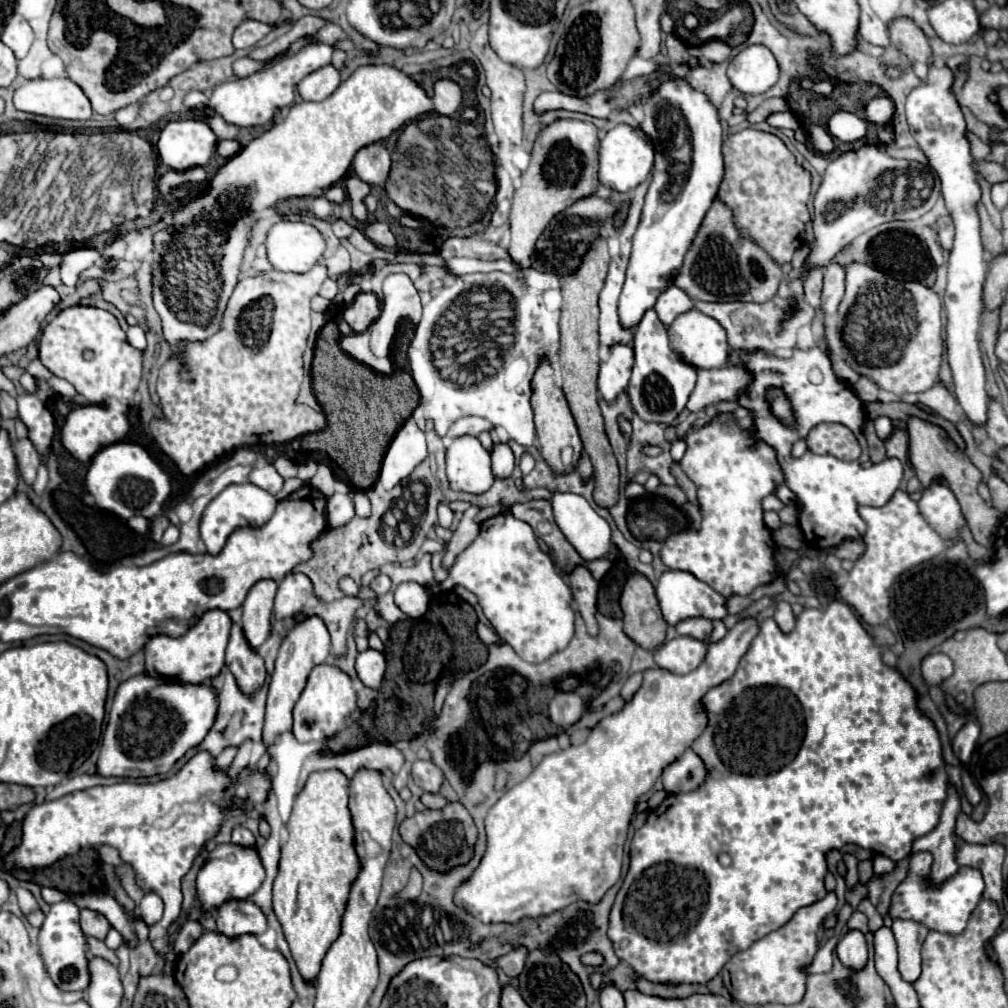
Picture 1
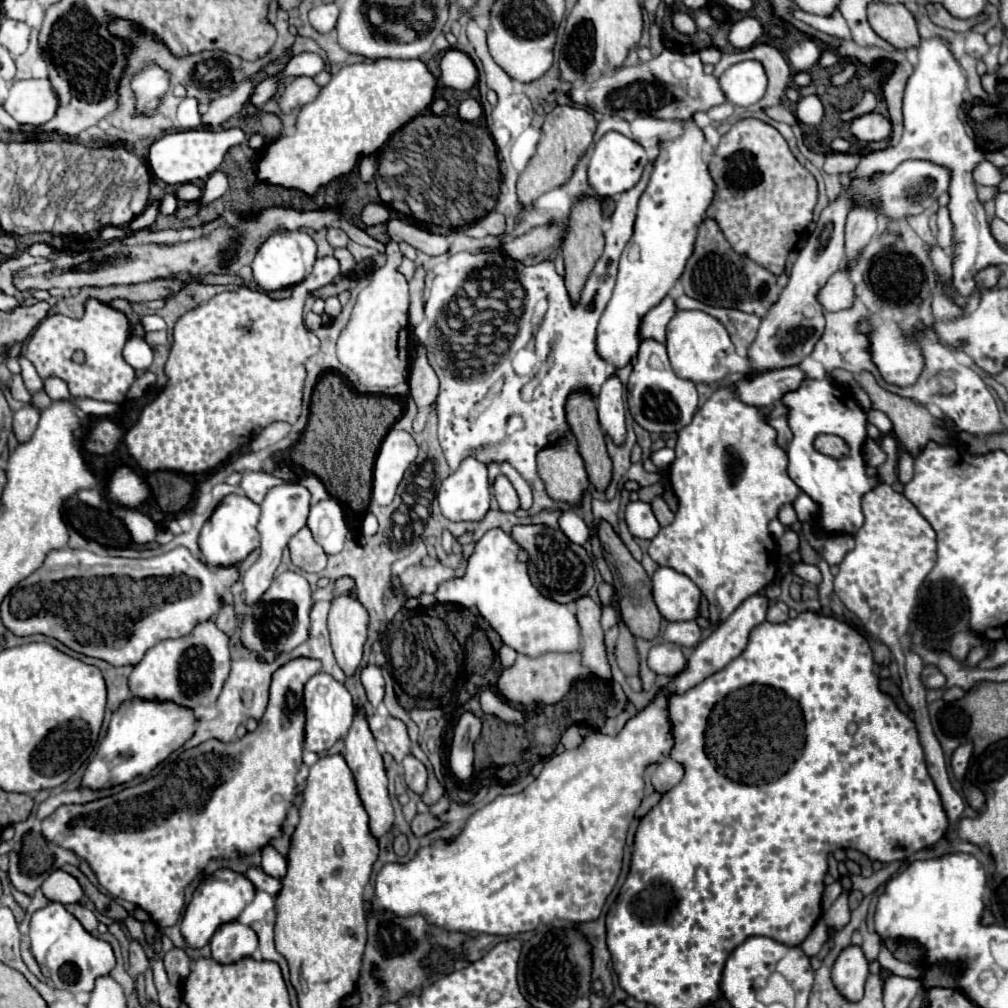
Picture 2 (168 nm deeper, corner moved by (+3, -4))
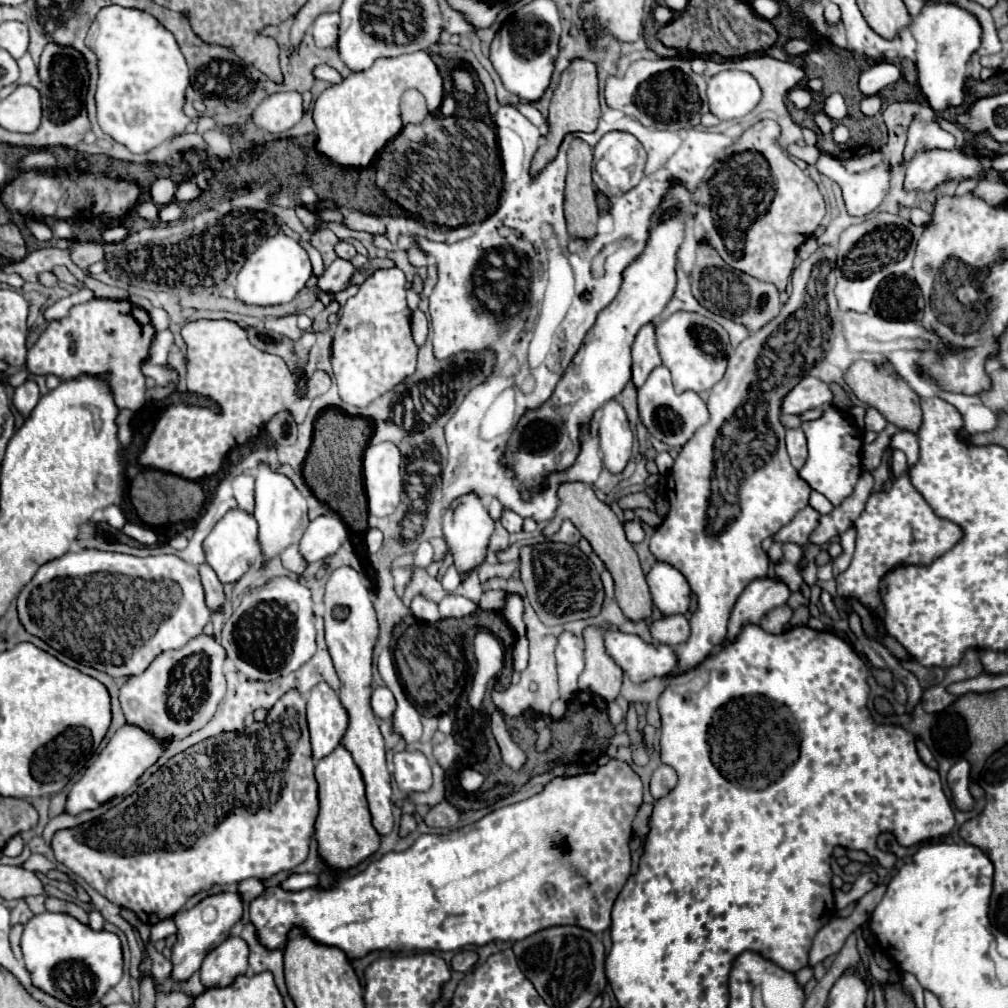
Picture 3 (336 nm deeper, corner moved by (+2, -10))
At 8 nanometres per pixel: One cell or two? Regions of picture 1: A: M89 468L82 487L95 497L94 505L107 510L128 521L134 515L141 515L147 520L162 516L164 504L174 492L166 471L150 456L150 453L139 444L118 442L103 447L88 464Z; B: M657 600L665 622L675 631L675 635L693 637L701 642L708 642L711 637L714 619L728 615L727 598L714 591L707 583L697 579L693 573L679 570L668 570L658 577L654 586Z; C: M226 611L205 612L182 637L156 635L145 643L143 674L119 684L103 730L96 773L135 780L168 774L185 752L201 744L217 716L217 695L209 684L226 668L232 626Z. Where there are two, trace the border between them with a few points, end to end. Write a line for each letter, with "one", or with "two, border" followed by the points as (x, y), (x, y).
A: one
B: two, border (712, 619), (705, 616), (692, 616), (680, 620), (671, 627)
C: two, border (144, 673), (153, 677), (192, 684), (200, 684), (205, 681), (208, 683)

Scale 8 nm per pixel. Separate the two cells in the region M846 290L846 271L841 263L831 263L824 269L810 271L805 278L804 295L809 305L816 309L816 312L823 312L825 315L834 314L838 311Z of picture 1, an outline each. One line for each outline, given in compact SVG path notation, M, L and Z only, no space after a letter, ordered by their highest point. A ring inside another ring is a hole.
M831 263L823 271L821 306L825 315L838 311L846 290L846 271L841 263Z
M820 269L810 271L810 274L805 278L804 295L802 300L805 300L809 305L816 309L816 312L821 312L821 295L823 289L824 276Z

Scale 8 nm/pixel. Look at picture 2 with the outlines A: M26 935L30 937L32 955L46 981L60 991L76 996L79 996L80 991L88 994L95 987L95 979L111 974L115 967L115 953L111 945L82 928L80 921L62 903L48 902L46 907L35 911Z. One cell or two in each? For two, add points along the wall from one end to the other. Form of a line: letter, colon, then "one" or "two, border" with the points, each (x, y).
A: one

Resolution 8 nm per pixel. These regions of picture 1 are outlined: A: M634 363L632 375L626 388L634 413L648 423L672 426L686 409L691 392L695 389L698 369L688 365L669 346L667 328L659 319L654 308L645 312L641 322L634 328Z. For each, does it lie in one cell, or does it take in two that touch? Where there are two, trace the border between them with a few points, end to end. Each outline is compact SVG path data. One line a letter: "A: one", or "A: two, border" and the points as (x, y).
A: one

